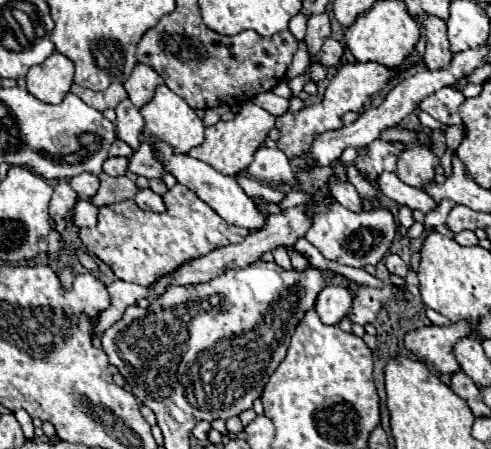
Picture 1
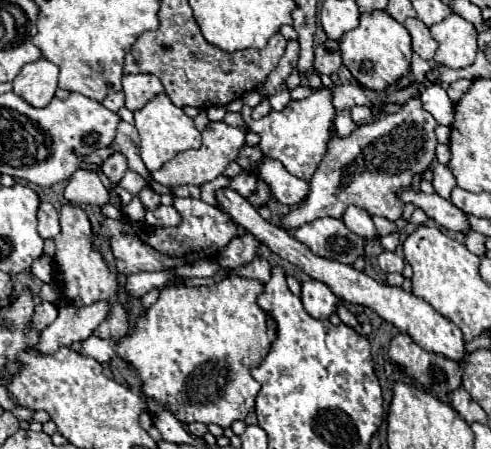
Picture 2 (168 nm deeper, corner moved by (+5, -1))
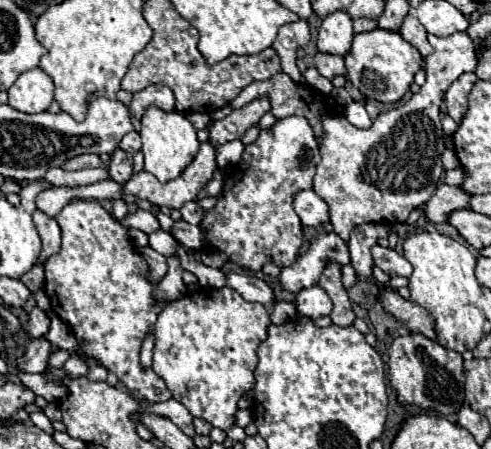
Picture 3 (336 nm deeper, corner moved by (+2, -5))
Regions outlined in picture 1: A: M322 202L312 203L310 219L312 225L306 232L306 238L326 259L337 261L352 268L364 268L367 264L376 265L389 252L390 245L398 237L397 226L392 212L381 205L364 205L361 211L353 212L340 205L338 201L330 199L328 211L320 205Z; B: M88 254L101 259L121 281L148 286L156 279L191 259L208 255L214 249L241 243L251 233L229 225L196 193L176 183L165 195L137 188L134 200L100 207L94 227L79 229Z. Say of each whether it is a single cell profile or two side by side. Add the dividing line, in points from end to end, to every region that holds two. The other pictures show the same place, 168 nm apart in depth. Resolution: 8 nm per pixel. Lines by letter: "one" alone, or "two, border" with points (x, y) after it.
A: one
B: two, border (163, 196), (165, 209), (162, 212), (144, 210), (132, 200)

